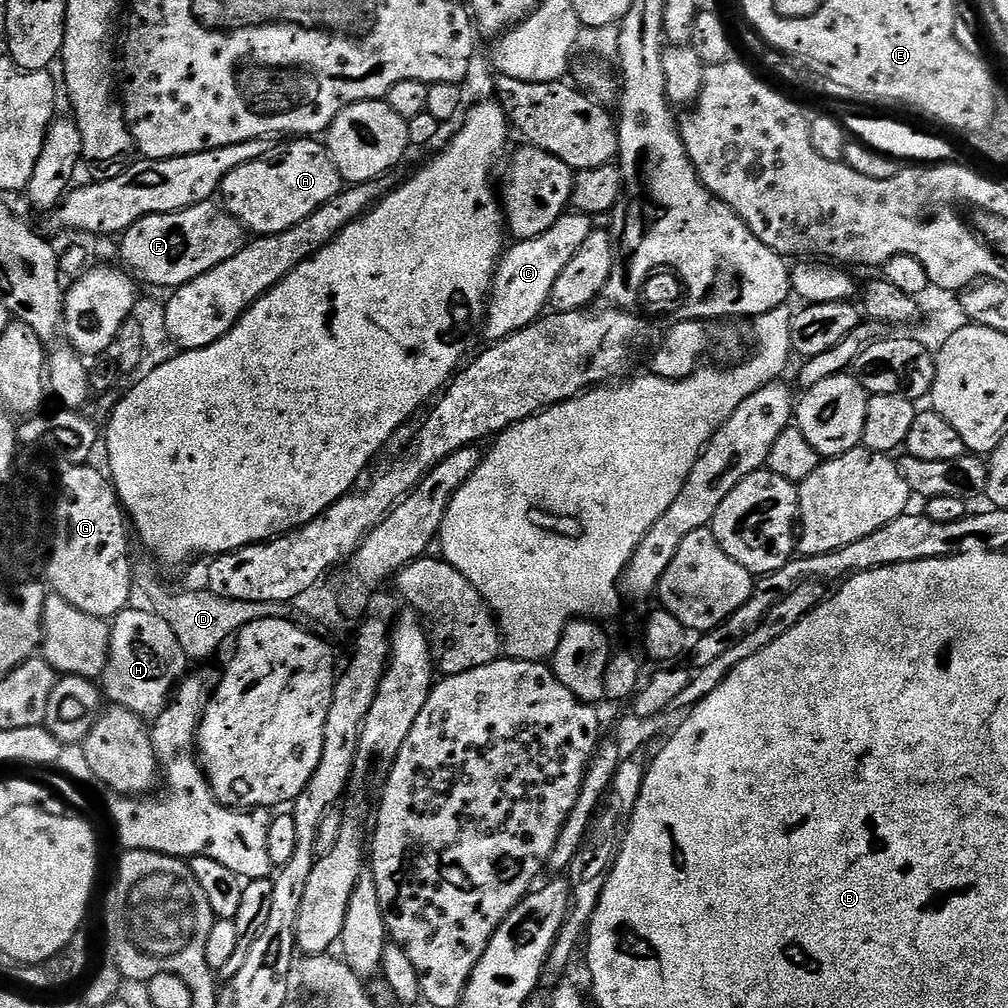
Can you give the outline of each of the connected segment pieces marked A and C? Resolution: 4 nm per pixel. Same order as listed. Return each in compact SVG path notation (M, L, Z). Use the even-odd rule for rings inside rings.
M296 138L288 143L292 144L281 152L273 151L254 162L246 162L246 166L238 166L238 170L230 170L220 183L218 196L224 211L256 236L273 236L298 226L298 222L310 218L314 210L342 191L340 172L319 139Z
M572 210L560 216L558 222L550 230L546 230L546 234L513 243L505 251L492 276L492 291L482 325L483 335L488 335L489 341L505 340L507 336L530 327L540 319L549 307L558 274L566 270L566 262L570 262L578 246L582 246L582 242L590 238L593 230L593 217Z

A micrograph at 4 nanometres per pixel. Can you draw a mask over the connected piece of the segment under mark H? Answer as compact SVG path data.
M130 607L111 621L112 637L108 665L104 667L102 692L118 708L145 718L155 718L172 699L177 684L189 671L190 659L179 645L173 630L162 618Z

